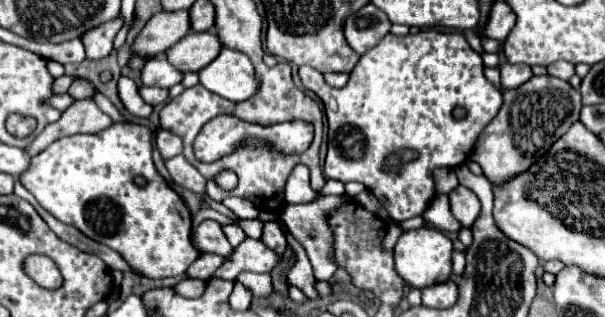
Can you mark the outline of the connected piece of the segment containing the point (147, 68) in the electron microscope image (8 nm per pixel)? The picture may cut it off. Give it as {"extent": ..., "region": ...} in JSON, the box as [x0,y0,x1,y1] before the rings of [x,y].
{"extent":[141,57,183,87],"region":[[[151,57],[141,69],[143,85],[171,87],[171,85],[177,85],[181,79],[183,75],[173,65],[169,65],[165,57]]]}

